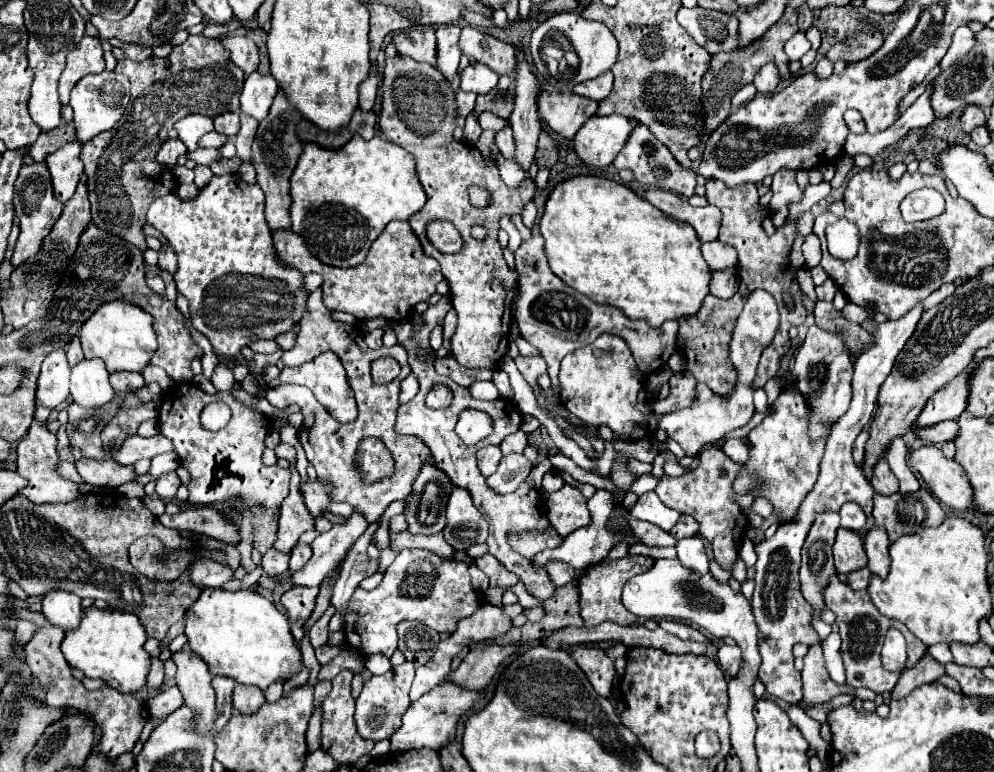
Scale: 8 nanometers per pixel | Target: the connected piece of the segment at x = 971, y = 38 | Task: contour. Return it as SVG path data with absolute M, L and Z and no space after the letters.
M968 26L957 28L946 56L940 62L940 70L950 68L950 64L954 64L954 60L966 56L966 52L970 52L970 48L974 48L975 43L975 33Z

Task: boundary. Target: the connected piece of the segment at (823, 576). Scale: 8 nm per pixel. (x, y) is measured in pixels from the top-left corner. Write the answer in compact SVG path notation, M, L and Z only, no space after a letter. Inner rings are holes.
M824 512L824 514L818 514L810 532L808 532L808 538L804 542L804 548L802 548L802 566L800 566L800 582L802 582L802 596L804 600L812 606L812 620L814 618L820 618L822 612L826 610L826 602L824 602L824 588L826 584L830 584L830 576L836 574L836 568L834 568L834 556L832 556L832 544L834 544L834 536L836 536L836 530L840 526L840 516L834 514L834 512Z

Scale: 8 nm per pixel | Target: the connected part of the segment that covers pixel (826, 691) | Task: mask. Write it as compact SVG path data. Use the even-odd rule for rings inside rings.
M812 644L808 654L804 656L804 670L802 670L802 706L808 710L812 706L826 704L838 694L854 694L862 700L874 701L877 694L867 688L852 688L847 684L836 684L826 670L826 660L822 652L822 644Z

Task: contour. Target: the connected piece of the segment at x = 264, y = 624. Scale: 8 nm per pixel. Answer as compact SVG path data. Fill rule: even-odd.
M202 588L198 600L184 614L184 634L188 646L196 652L214 676L230 676L240 684L254 684L266 690L278 678L290 678L300 670L300 648L290 634L290 622L270 600L254 590L228 592L220 588Z

